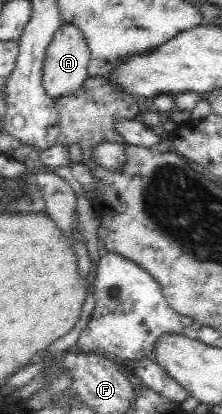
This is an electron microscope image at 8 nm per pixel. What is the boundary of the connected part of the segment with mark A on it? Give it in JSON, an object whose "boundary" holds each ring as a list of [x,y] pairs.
{"boundary":[[[63,22],[47,49],[42,76],[42,85],[46,93],[54,100],[74,93],[89,77],[90,59],[91,50],[84,34],[76,26]]]}

